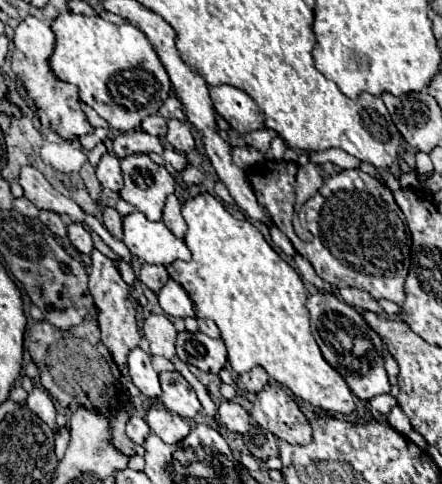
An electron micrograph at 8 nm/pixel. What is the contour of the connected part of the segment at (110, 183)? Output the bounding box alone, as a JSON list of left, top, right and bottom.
[95,153,123,193]

